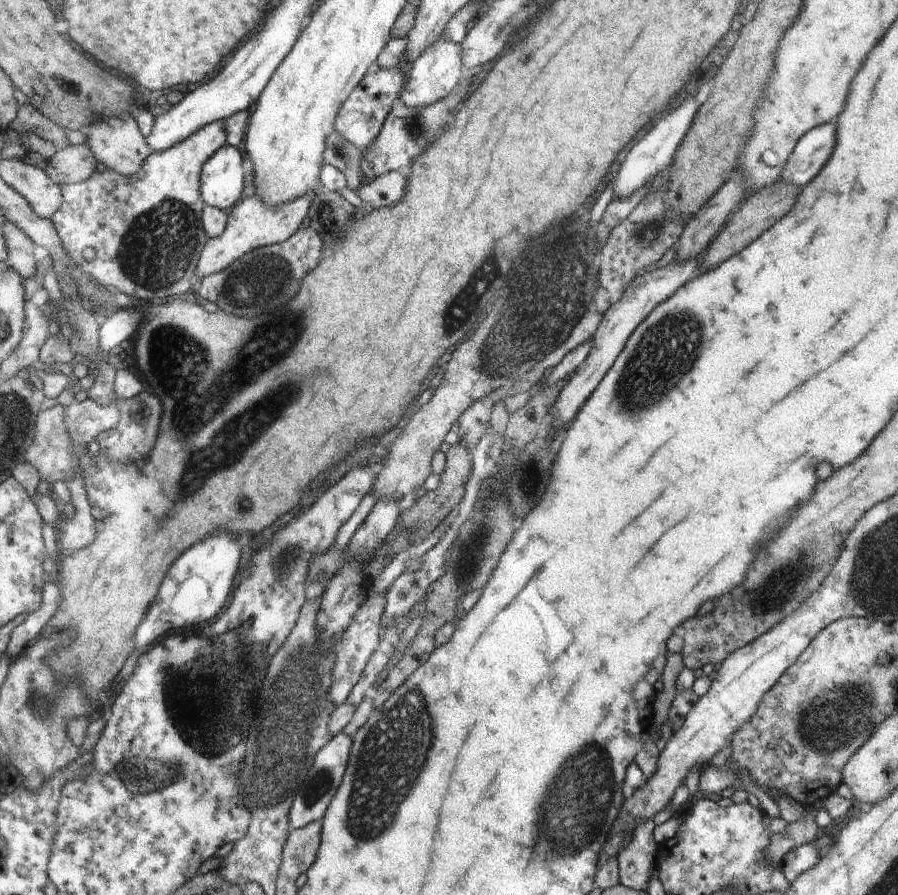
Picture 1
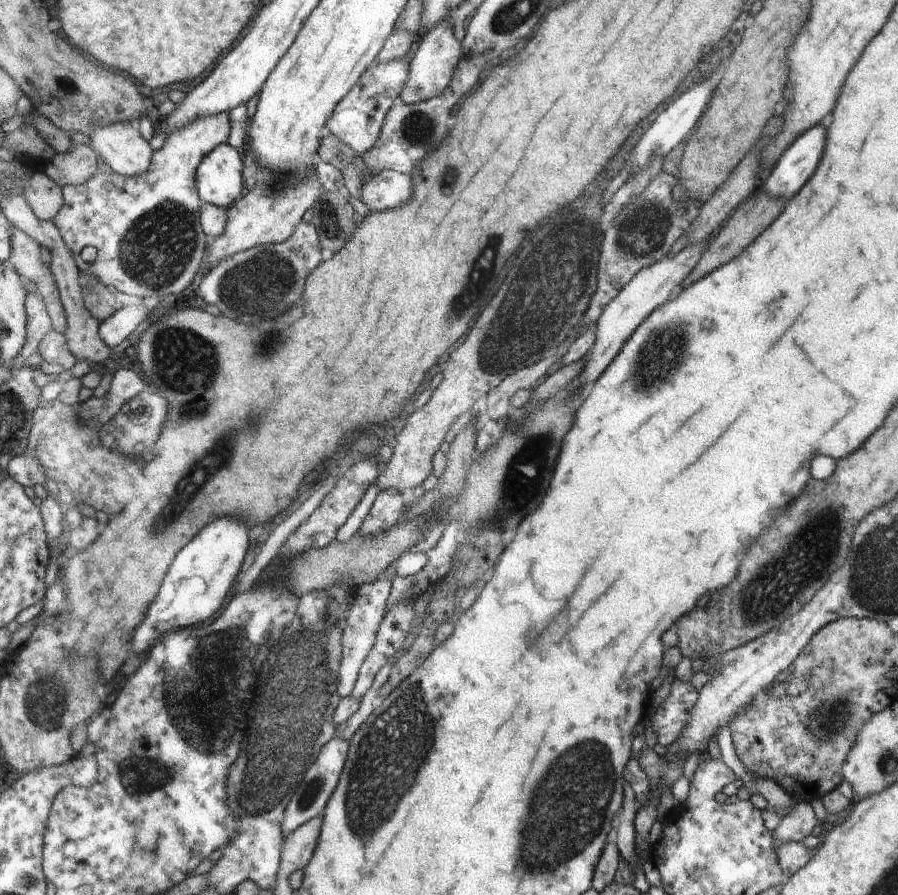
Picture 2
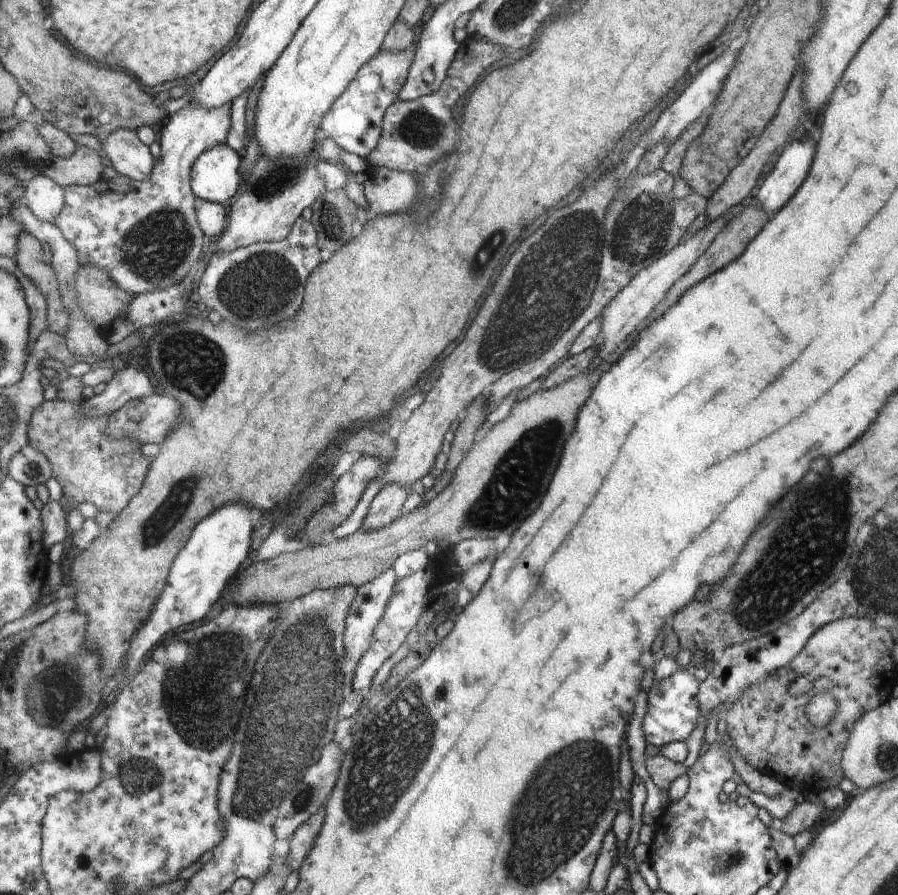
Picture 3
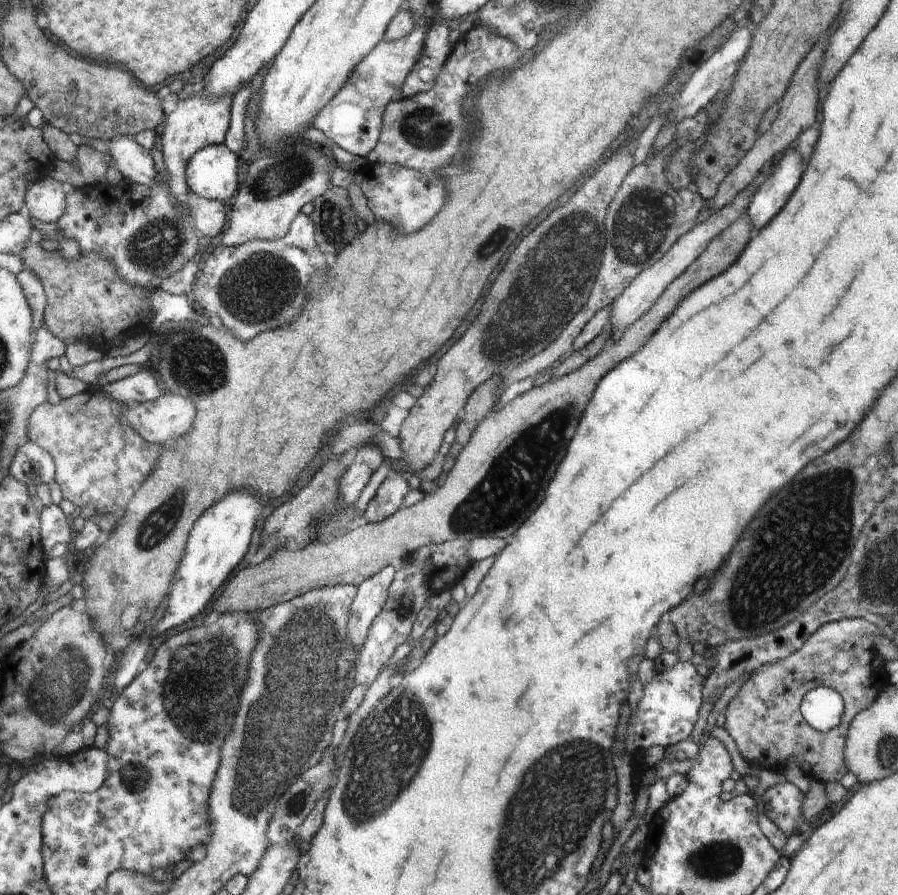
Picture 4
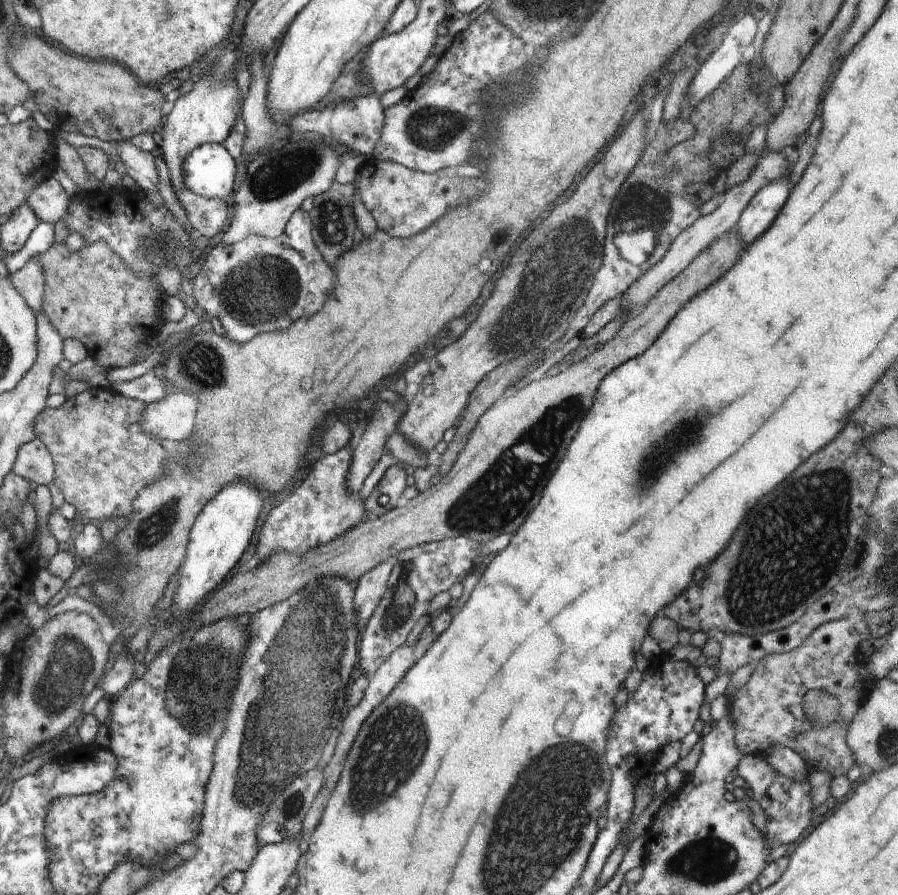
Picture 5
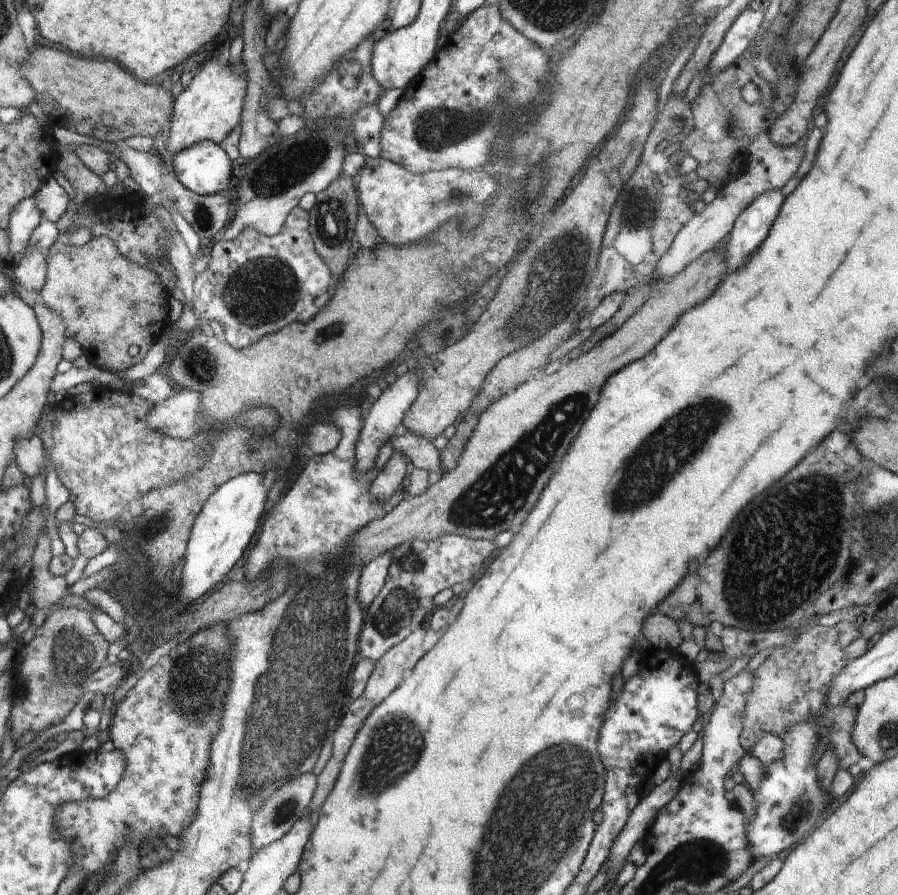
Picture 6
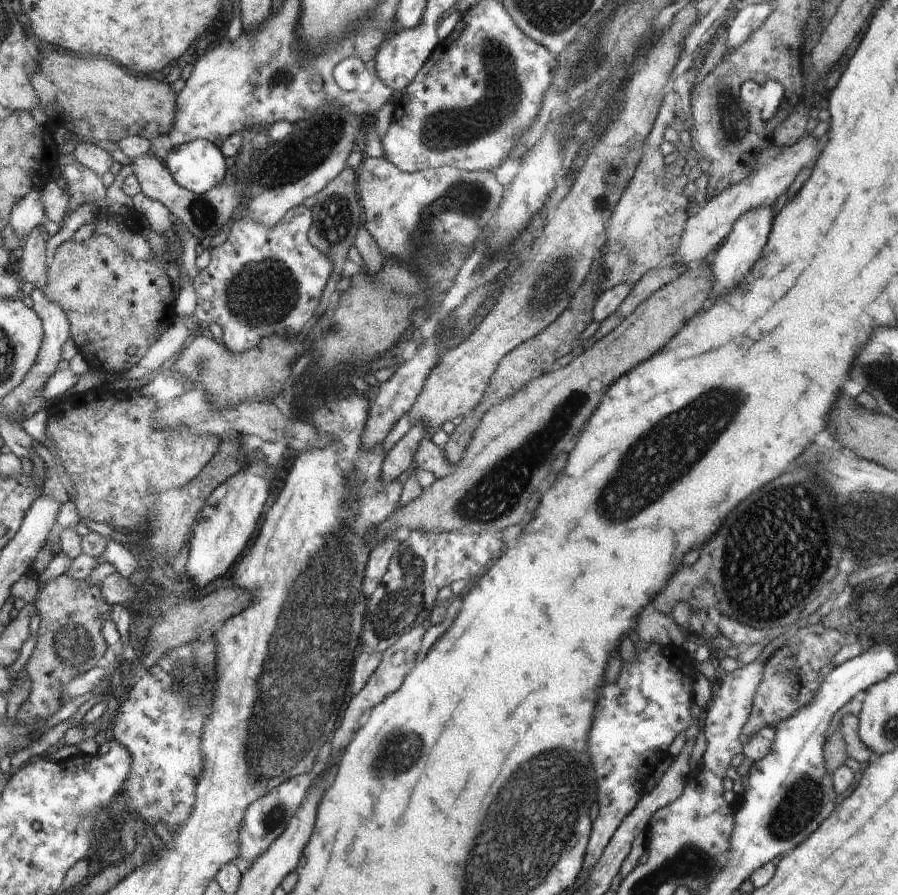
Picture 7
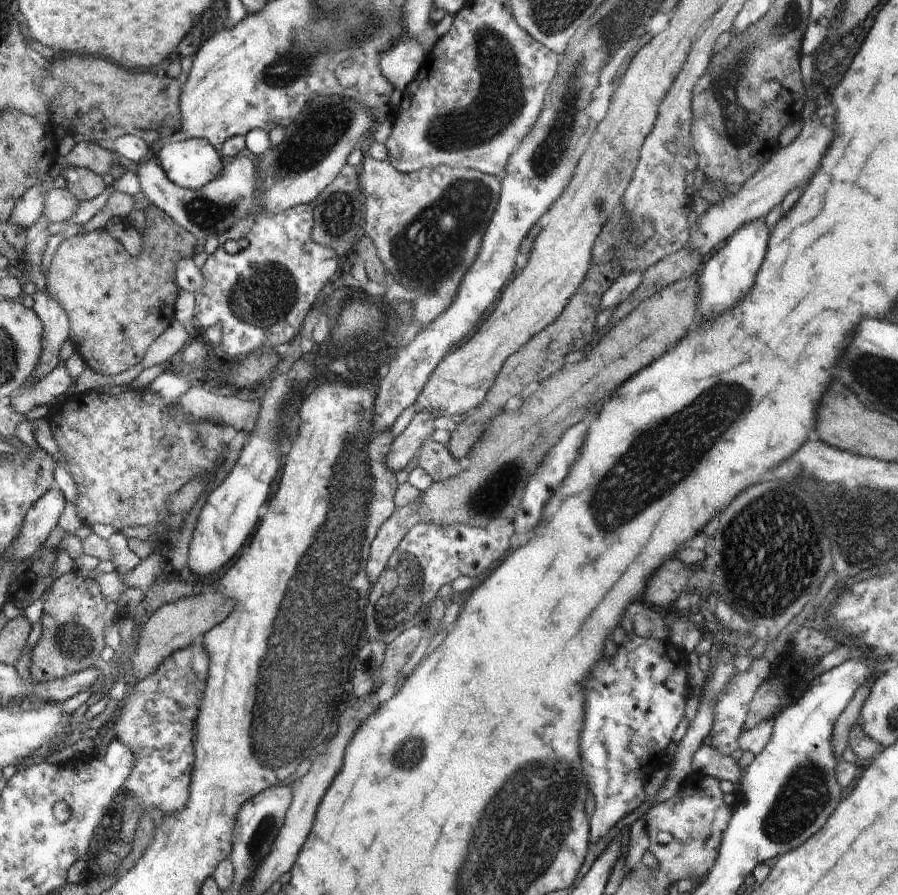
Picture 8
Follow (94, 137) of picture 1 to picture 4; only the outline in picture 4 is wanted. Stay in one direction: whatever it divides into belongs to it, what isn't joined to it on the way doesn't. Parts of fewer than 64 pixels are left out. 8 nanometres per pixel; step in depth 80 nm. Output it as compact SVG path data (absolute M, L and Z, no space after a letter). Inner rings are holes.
M120 135L111 141L110 158L125 179L150 186L157 175L155 161L148 149L130 135Z

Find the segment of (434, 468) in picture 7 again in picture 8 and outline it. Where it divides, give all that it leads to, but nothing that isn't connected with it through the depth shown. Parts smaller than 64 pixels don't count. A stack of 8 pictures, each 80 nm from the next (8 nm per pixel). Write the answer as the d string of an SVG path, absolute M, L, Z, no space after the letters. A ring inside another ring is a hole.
M432 438L424 441L417 455L419 467L430 474L433 482L454 478L464 468L465 462L457 461L446 444L437 443Z

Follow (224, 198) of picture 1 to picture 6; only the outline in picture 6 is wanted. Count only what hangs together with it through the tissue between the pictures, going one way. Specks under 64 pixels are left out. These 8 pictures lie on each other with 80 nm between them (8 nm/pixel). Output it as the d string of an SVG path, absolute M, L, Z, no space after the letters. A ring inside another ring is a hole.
M202 141L173 156L173 172L192 192L224 194L232 180L232 159L215 142Z

